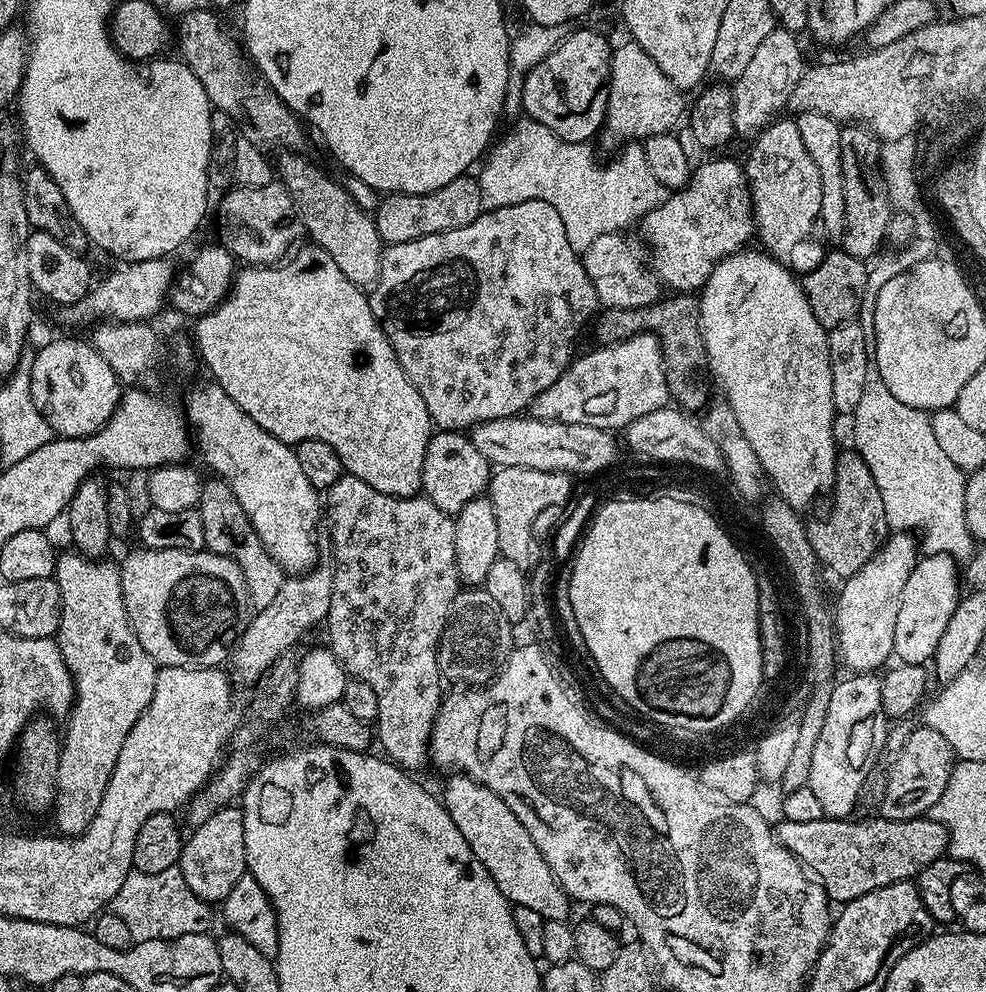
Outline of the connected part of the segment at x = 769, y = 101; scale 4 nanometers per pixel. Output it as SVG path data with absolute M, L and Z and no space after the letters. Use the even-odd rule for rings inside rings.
M778 26L766 34L766 42L758 46L746 70L742 70L740 77L734 81L734 126L741 137L744 135L752 138L763 132L774 117L781 113L778 111L787 107L794 86L798 86L806 67L804 56L800 53L800 44L796 40L799 40L797 33Z

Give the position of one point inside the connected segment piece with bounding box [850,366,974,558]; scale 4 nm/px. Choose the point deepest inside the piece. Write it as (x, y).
(920, 487)

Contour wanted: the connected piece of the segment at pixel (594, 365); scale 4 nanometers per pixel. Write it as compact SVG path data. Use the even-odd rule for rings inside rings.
M640 332L617 344L596 346L585 356L577 355L554 386L546 386L542 394L534 397L530 412L538 420L613 429L665 407L669 400L660 342L652 333Z

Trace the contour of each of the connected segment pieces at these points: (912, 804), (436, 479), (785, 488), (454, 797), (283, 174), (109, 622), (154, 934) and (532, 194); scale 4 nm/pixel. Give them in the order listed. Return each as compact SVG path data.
M916 726L891 759L892 765L884 780L884 793L880 796L879 815L888 820L914 820L931 813L934 802L938 802L938 798L942 798L942 790L946 790L946 782L950 782L954 763L950 742L946 742L938 730Z
M437 431L426 446L426 458L422 462L423 495L428 497L438 510L455 514L474 498L485 495L490 479L490 465L482 454L478 454L478 446L463 431Z
M741 250L730 254L725 260L720 260L714 266L710 278L705 282L704 287L699 289L698 299L700 302L700 333L704 339L704 355L706 357L707 367L714 375L720 379L720 388L724 391L723 399L734 410L734 418L746 438L750 442L750 450L758 454L760 467L764 469L765 477L776 487L775 495L779 499L785 500L791 508L805 510L820 495L831 493L832 483L836 481L836 457L838 447L836 448L836 432L832 427L838 420L838 413L834 406L834 389L831 385L831 354L828 349L829 333L814 318L814 310L810 310L810 302L804 293L804 285L794 275L791 268L786 268L779 264L773 256L768 255L763 250L757 252L748 252Z
M452 774L444 784L442 803L445 810L454 818L454 826L462 830L462 838L474 850L478 862L486 866L486 870L494 878L498 890L513 906L527 906L544 920L568 920L568 904L570 897L564 887L556 881L555 874L550 870L546 858L534 846L534 838L518 822L514 810L494 794L486 786L482 786L474 778L463 774Z
M296 150L281 151L279 153L280 161L275 161L274 168L278 173L280 183L286 186L286 190L290 190L290 198L296 207L296 214L303 231L305 228L312 235L311 243L326 250L326 254L330 254L330 258L334 258L334 262L338 262L338 270L342 270L342 274L346 274L346 278L350 278L350 282L361 286L375 284L380 277L380 253L382 251L382 241L376 229L375 219L367 211L359 208L343 183L335 184L314 161L307 160L306 157L300 155L304 154Z
M75 550L67 551L68 552L61 551L56 558L54 579L60 591L60 621L58 622L58 630L56 631L54 639L58 647L60 647L60 653L66 662L66 666L72 671L72 681L76 684L76 699L72 701L72 710L66 717L68 729L63 729L62 732L60 765L56 768L56 799L54 801L54 813L56 812L55 831L65 838L71 838L82 835L90 826L90 822L94 822L94 818L98 814L98 806L102 802L105 790L108 789L110 774L118 762L118 753L122 750L122 742L126 742L126 734L130 734L134 722L138 722L138 718L144 713L146 706L150 706L150 698L154 698L154 678L156 677L158 665L155 660L150 658L150 654L146 654L146 650L142 650L142 642L138 642L138 638L132 632L132 627L128 621L128 615L126 614L124 599L122 598L119 567L117 567L115 563L111 564L108 558L89 558L80 555L80 553Z
M179 865L158 874L146 874L133 869L115 895L110 910L129 927L133 943L173 940L183 934L209 933L212 928L213 907L186 885Z
M520 118L517 119L513 124L516 125L514 125L504 137L501 135L499 139L497 139L495 143L491 145L490 151L487 153L486 159L483 161L483 164L485 163L484 169L482 169L481 172L478 172L480 193L482 194L482 202L484 203L485 209L491 210L494 208L501 208L502 206L514 206L518 202L530 202L531 200L550 202L550 206L563 209L565 207L564 200L562 197L560 197L560 195L563 194L564 187L568 187L568 196L570 199L572 199L572 201L570 201L568 204L569 212L565 211L563 213L564 225L568 231L570 242L576 245L577 249L583 250L588 247L590 242L594 242L594 238L602 238L602 234L610 234L611 232L620 232L621 230L627 229L624 227L626 227L631 220L639 221L650 210L654 210L658 206L662 206L670 195L670 190L666 186L662 186L662 182L658 182L658 178L654 178L654 174L650 174L650 170L646 166L644 149L639 143L625 143L623 147L621 147L624 149L621 150L620 156L614 157L609 164L599 164L599 162L592 157L592 152L590 149L588 149L589 145L587 143L571 144L565 140L559 140L559 138L557 138L557 136L555 136L551 130L549 130L546 126L542 126L542 122L538 122L537 120L529 120L527 118Z

